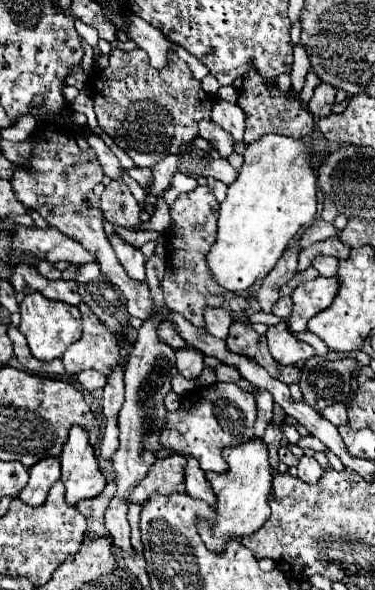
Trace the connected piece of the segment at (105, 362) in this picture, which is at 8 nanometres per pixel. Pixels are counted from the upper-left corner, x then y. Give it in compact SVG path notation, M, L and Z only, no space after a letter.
M86 302L78 304L78 308L80 308L80 314L82 314L82 328L84 328L84 330L82 330L80 340L74 342L74 344L70 344L70 348L64 352L64 356L62 356L64 370L66 370L66 374L72 374L72 376L80 374L82 370L98 370L98 372L102 372L104 376L108 376L116 366L124 366L122 338L132 346L138 332L136 332L132 326L126 326L126 328L122 330L122 336L120 336L120 334L116 334L116 332L110 332L110 330L104 326L104 322L100 322L98 316L88 308Z

